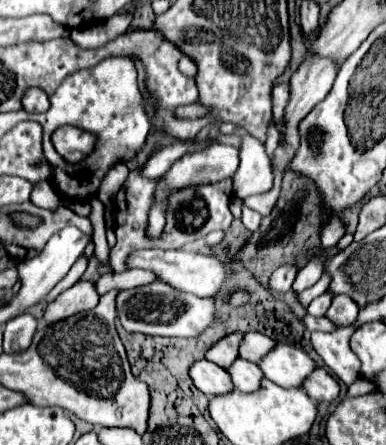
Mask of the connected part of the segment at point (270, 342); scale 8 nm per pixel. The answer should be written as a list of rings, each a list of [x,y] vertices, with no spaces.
[[[246,333],[240,345],[240,357],[252,363],[260,363],[260,359],[266,357],[274,347],[276,341],[272,337],[266,337],[262,333]]]

